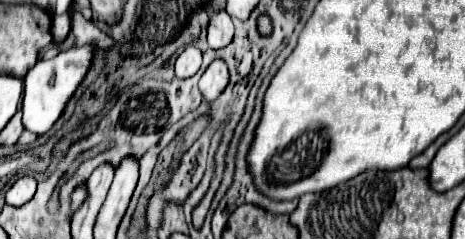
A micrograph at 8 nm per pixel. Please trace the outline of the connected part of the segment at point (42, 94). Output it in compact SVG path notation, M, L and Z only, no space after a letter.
M87 45L79 48L70 48L60 52L56 57L45 60L39 59L36 65L27 73L24 80L22 95L22 123L28 131L42 135L52 129L52 125L58 121L60 113L64 111L68 99L84 79L90 59L93 57L95 45Z

